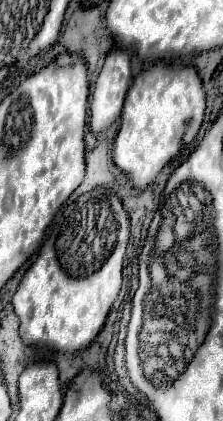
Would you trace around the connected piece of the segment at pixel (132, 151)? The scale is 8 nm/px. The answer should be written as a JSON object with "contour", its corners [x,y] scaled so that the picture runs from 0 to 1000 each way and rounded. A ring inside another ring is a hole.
{"contour":[[[682,154],[646,169],[628,169],[601,183],[592,207],[574,211],[556,259],[547,259],[547,292],[538,311],[511,330],[511,363],[502,378],[511,387],[583,416],[592,435],[610,444],[655,444],[700,425],[700,416],[726,406],[726,397],[798,368],[798,359],[825,344],[825,321],[852,316],[852,325],[879,325],[906,287],[915,287],[915,259],[924,259],[924,221],[906,211],[906,192],[888,183],[879,159],[780,159],[780,154]]]}

